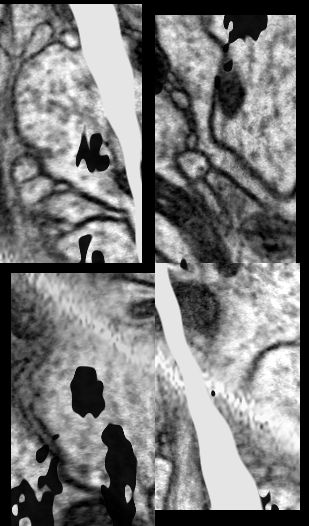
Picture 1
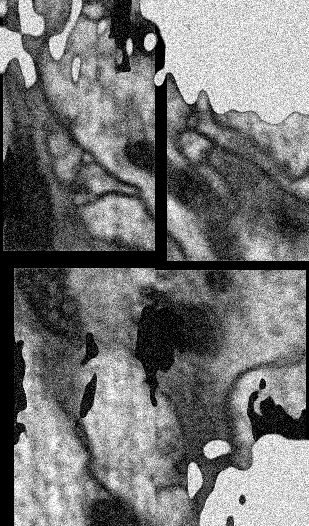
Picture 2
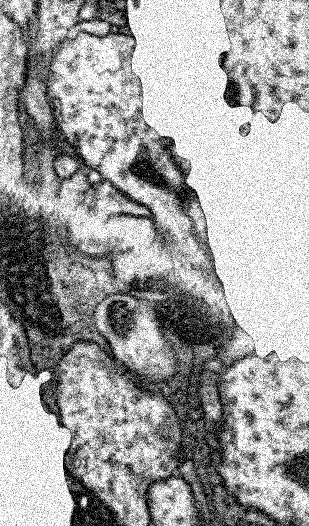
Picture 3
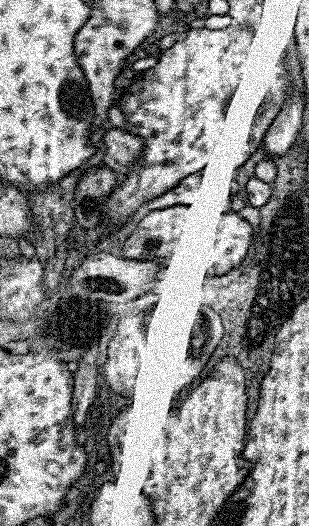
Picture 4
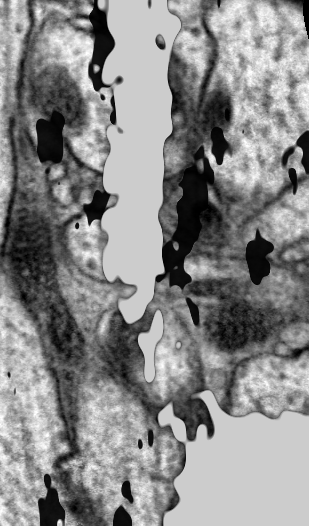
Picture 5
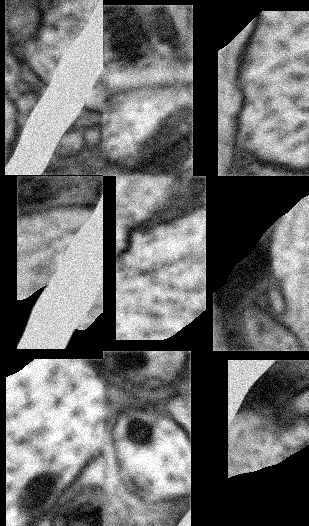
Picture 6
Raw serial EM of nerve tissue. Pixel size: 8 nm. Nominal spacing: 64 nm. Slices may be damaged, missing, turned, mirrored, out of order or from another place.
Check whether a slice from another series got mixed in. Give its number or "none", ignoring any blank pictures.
none

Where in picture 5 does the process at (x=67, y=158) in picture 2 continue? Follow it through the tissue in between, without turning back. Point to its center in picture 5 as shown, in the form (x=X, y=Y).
(x=61, y=192)

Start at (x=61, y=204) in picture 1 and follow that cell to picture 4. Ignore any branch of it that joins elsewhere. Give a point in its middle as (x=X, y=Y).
(x=191, y=192)

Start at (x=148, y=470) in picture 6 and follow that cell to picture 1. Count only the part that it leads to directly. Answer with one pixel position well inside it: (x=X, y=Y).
(x=103, y=243)

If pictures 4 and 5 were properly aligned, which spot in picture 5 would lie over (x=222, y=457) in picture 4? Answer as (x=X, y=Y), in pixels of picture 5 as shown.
(x=99, y=454)

